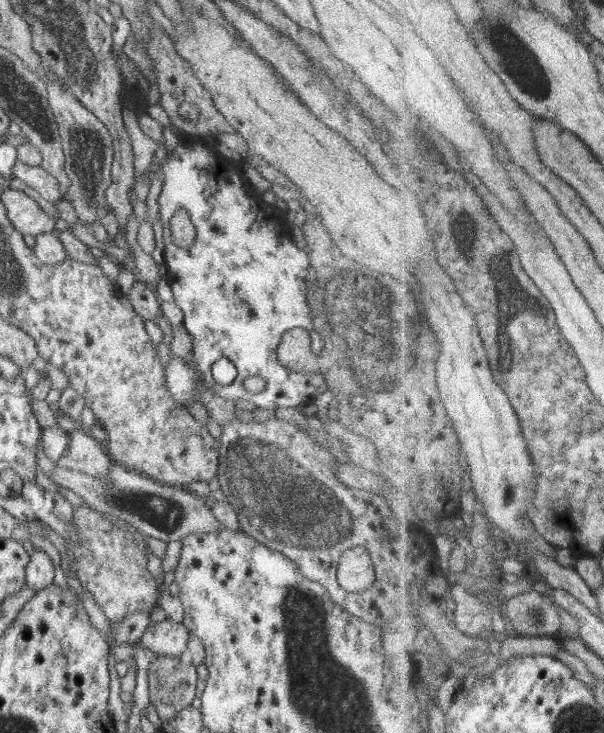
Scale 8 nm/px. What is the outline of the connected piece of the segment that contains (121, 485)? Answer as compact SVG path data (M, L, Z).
M112 462L106 480L56 466L49 474L56 485L73 490L84 500L84 504L106 514L117 516L136 527L143 534L159 538L164 542L175 542L192 533L228 532L211 511L210 500L195 495L180 486L160 483L146 475L132 471L122 464Z

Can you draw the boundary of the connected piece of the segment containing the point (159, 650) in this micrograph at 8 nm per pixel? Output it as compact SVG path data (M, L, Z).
M171 619L160 623L151 622L144 630L139 645L152 651L155 656L178 657L187 650L191 634L184 624L177 624Z

